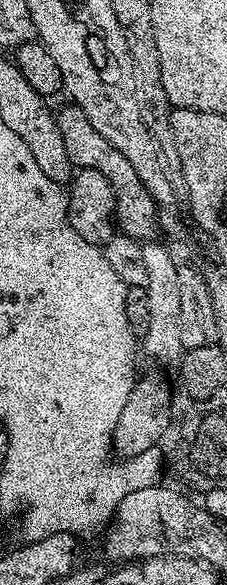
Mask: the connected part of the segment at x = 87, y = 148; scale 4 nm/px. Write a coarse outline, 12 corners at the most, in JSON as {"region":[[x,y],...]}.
{"region":[[67,103],[57,120],[72,166],[101,171],[116,226],[140,243],[159,207],[129,159]]}

